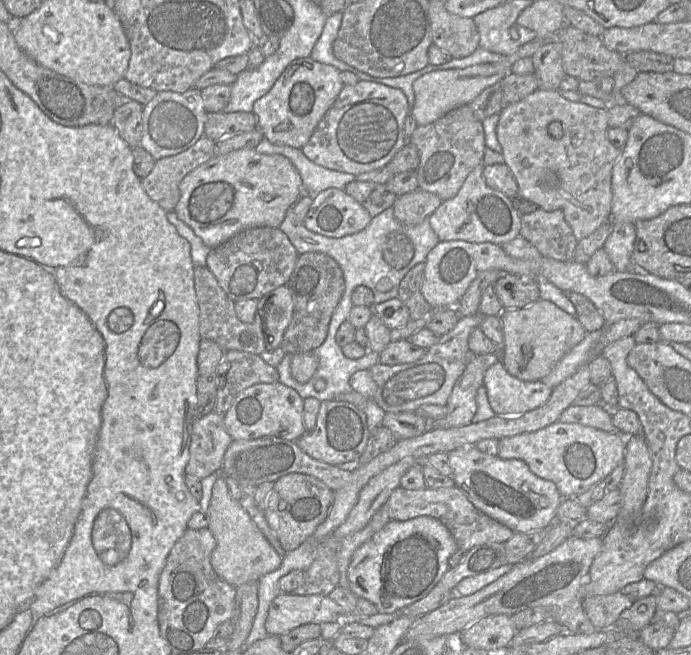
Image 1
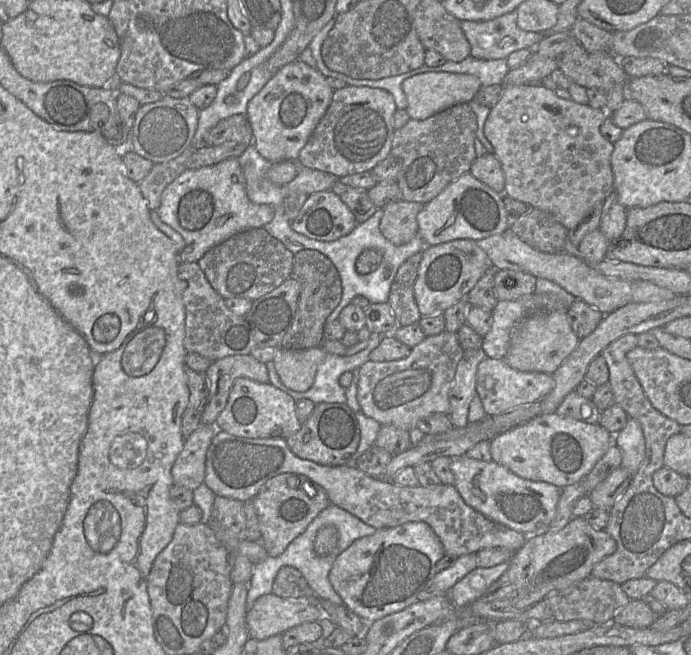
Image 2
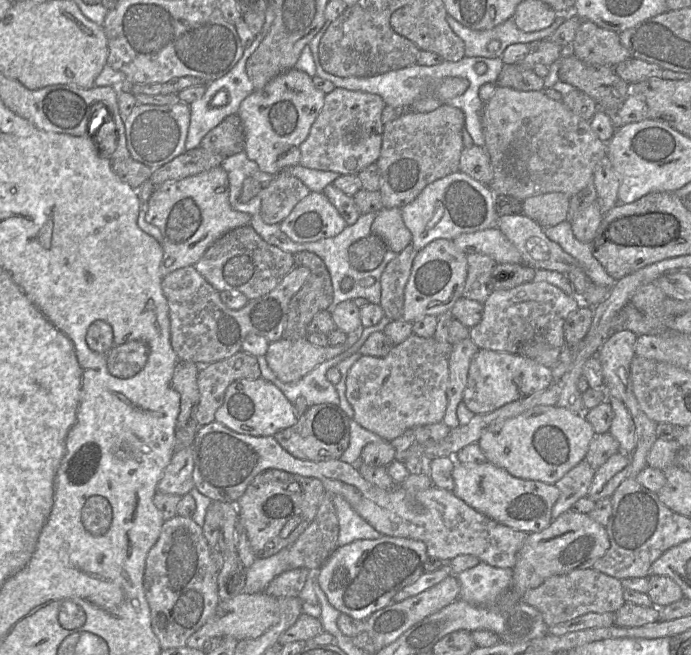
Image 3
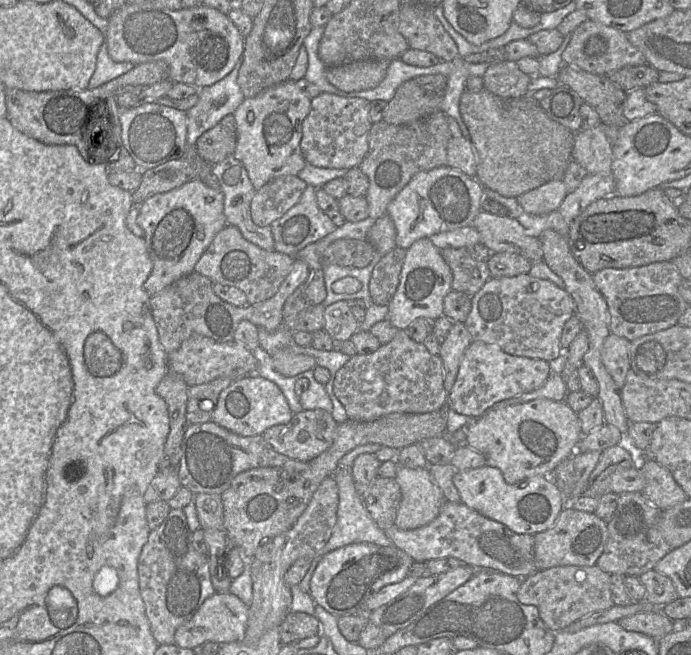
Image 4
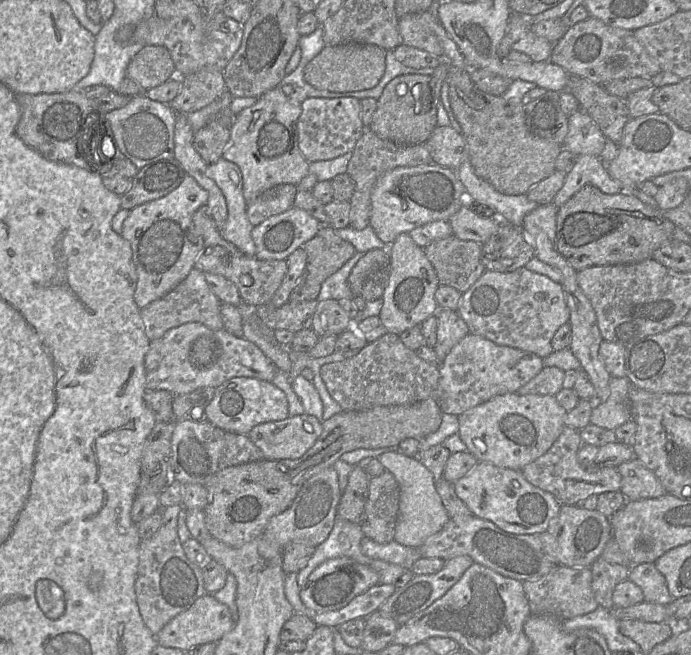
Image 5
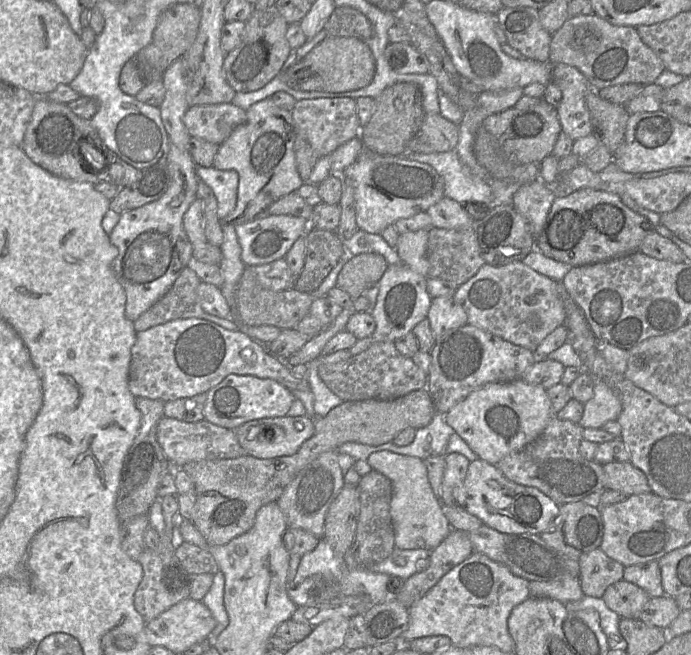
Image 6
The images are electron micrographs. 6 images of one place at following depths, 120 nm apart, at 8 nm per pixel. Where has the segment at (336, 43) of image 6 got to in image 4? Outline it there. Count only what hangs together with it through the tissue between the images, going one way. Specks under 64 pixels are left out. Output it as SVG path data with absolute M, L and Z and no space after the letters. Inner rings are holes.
M366 60L327 67L327 81L344 92L375 88L385 78L389 61Z

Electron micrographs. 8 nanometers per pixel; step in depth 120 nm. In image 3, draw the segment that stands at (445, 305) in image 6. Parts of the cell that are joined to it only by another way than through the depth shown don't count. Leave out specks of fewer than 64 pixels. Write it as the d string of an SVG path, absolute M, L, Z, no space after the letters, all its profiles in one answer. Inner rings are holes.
M468 337L453 345L449 359L449 382L447 386L447 407L442 420L449 428L459 426L457 407L462 402L467 384L469 366L479 348Z

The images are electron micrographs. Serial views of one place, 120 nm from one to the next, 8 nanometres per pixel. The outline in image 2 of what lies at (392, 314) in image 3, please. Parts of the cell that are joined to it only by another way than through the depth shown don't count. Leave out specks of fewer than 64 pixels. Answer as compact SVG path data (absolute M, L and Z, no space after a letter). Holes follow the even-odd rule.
M422 252L405 260L392 281L387 303L391 306L398 326L418 323L422 315L414 297L414 283L418 275Z

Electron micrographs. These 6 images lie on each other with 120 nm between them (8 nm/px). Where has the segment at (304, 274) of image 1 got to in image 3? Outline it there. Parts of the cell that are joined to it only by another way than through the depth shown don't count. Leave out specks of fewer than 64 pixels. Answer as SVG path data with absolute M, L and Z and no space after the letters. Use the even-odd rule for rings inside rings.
M301 251L293 257L295 266L307 267L310 275L290 300L287 324L283 333L286 339L306 338L313 317L330 307L334 294L330 273L318 255Z

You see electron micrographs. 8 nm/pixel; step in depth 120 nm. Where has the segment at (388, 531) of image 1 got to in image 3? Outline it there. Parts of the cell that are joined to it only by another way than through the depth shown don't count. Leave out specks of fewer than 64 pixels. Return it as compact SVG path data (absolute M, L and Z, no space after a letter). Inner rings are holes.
M381 535L377 539L364 539L356 540L352 543L346 544L344 546L336 548L336 550L331 554L331 556L325 561L320 570L318 571L317 582L319 583L321 589L324 591L329 603L337 609L339 612L347 614L354 619L365 621L373 613L381 610L394 603L394 596L400 592L403 588L413 584L418 578L425 573L424 565L428 560L427 548L425 543L419 540L402 538L402 537L392 537Z

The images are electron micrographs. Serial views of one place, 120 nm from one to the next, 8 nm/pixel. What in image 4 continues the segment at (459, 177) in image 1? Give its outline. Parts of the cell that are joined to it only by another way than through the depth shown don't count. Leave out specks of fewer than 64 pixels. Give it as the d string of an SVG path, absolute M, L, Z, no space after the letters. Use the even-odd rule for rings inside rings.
M438 110L407 124L395 125L384 121L372 124L368 152L358 166L369 179L365 195L368 217L376 220L385 215L389 203L418 172L447 165L447 146L453 137L448 118L443 110Z

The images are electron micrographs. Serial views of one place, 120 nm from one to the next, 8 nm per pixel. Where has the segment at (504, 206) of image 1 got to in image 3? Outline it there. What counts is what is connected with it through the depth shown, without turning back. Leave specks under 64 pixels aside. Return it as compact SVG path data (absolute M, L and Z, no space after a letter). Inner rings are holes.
M460 170L428 184L413 201L401 207L403 221L412 234L411 244L420 251L436 239L453 240L460 234L495 228L498 214L494 197L489 186Z

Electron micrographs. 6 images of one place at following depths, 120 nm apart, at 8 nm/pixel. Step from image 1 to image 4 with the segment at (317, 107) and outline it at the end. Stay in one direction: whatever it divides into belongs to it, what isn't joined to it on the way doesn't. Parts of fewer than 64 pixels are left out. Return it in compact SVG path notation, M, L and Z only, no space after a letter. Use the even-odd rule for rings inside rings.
M287 80L263 93L244 98L232 114L237 129L236 148L232 154L242 162L257 191L274 178L297 175L306 165L301 148L302 122L311 108L311 99Z

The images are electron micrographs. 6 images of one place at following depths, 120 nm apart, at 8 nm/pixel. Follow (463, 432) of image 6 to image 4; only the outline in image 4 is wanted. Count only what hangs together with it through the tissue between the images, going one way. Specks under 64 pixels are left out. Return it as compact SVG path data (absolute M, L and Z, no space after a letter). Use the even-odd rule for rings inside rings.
M536 399L501 409L488 409L480 417L470 420L466 430L465 445L483 455L486 466L498 468L506 483L514 484L532 476L549 476L562 460L573 456L581 438L577 413L564 401Z

